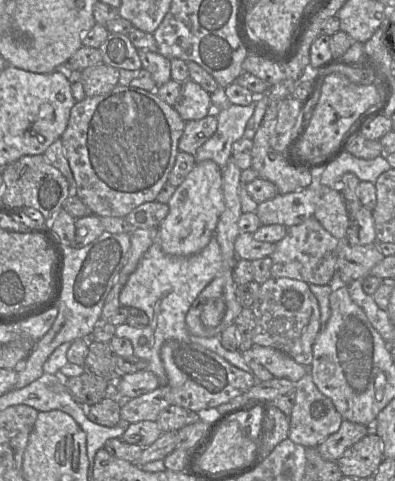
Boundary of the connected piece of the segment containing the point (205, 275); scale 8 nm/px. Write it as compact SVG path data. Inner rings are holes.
M215 236L199 253L190 256L171 256L164 253L155 241L145 252L135 271L129 276L119 295L119 302L124 307L135 307L146 313L149 322L145 328L138 329L127 323L115 327L114 336L130 340L136 357L147 363L147 370L153 372L159 386L168 384L168 378L161 359L161 347L168 340L192 342L218 354L235 367L252 373L239 350L225 349L219 336L200 337L192 335L186 326L186 314L202 290L219 274L222 267L222 254ZM145 337L148 344L141 346L139 339Z

